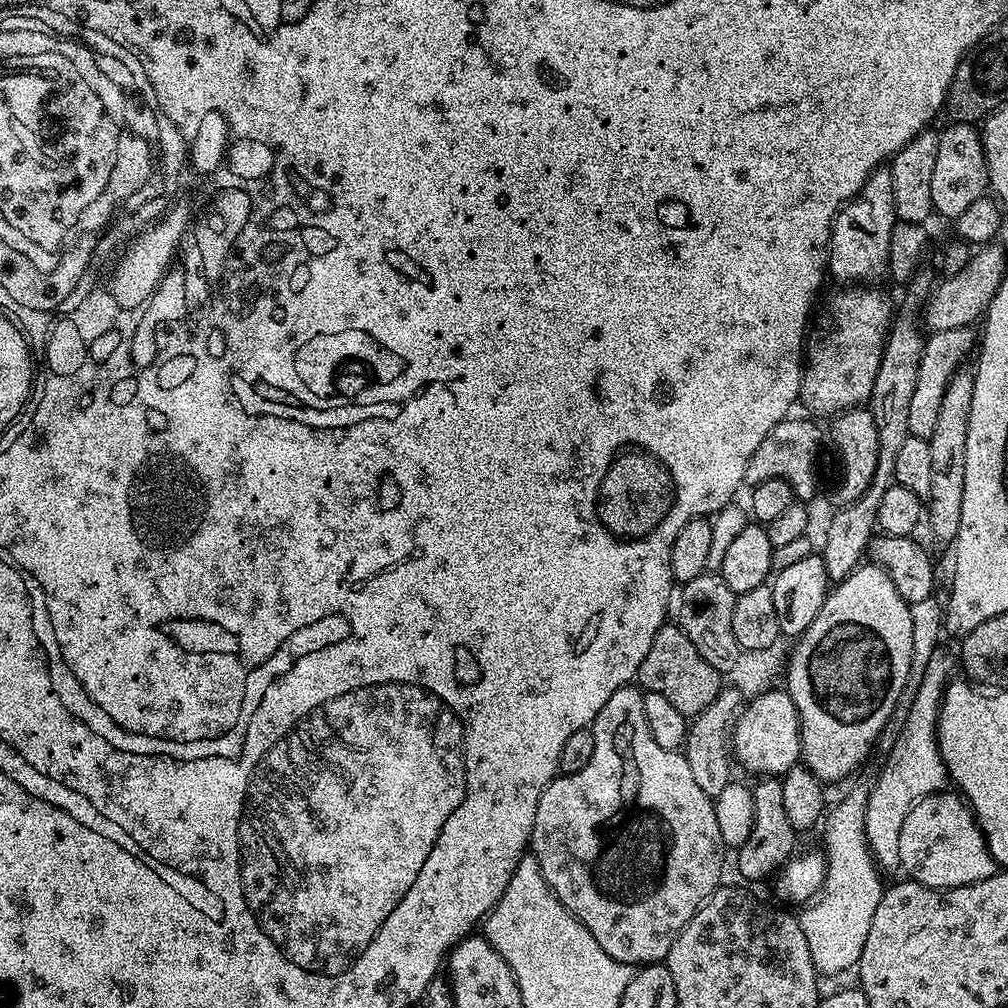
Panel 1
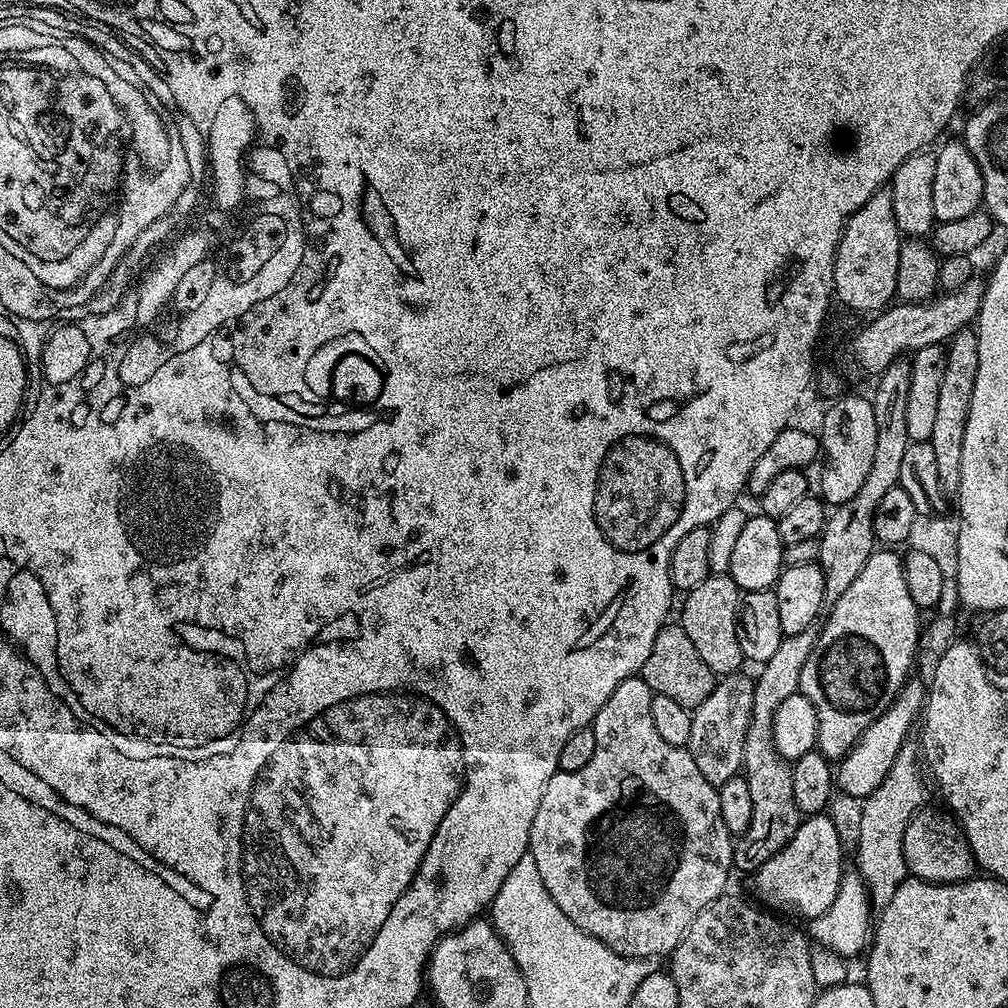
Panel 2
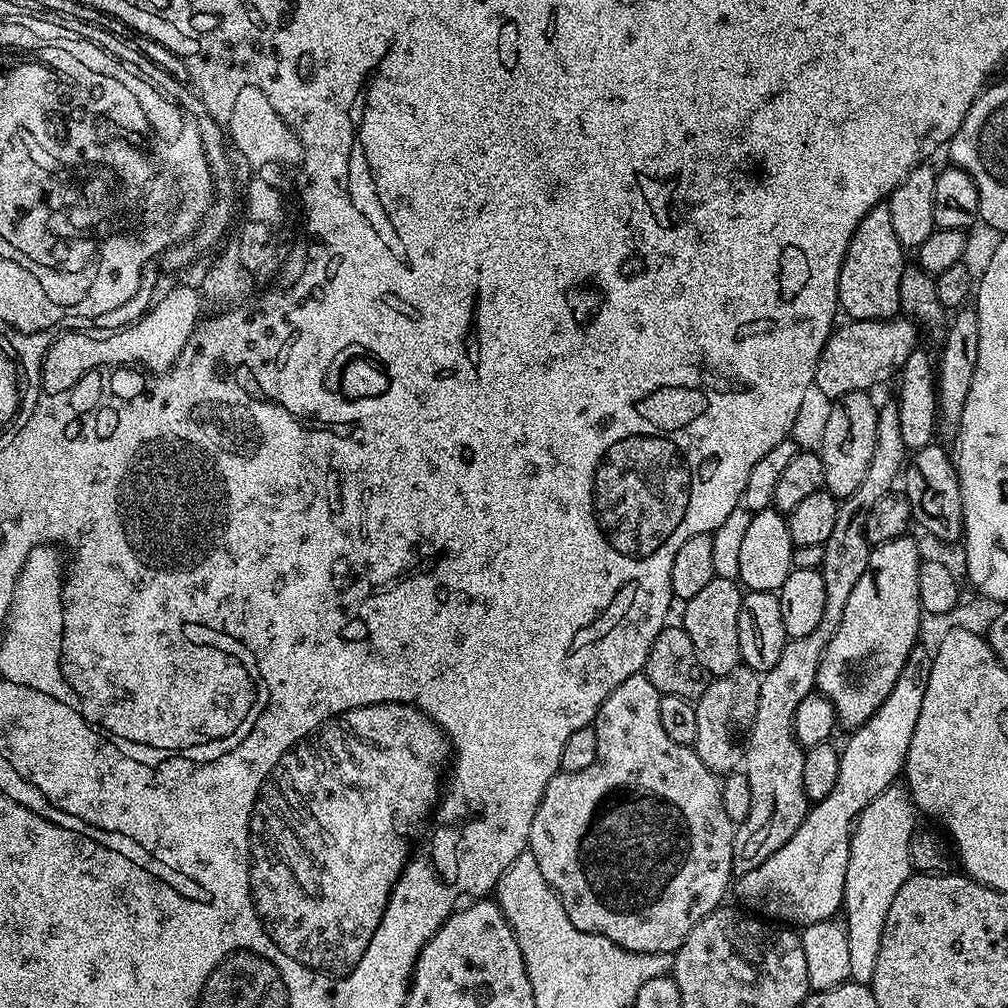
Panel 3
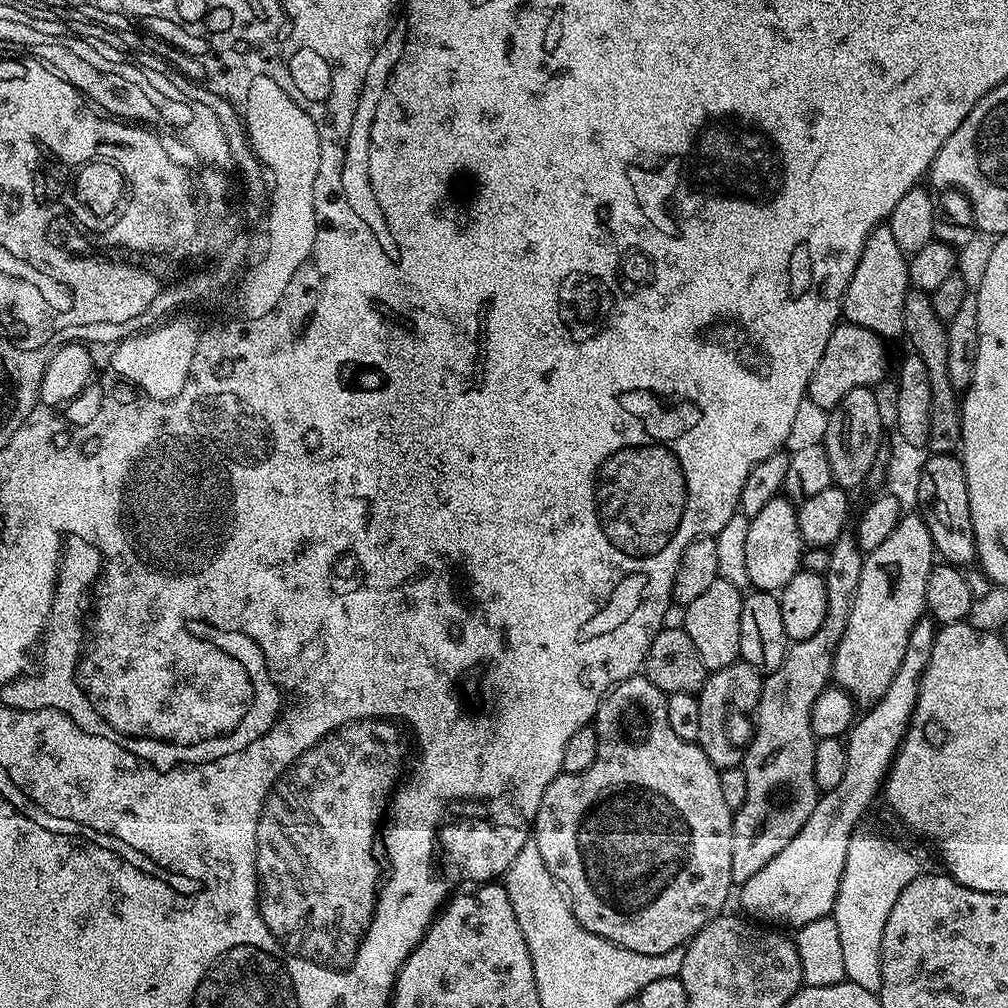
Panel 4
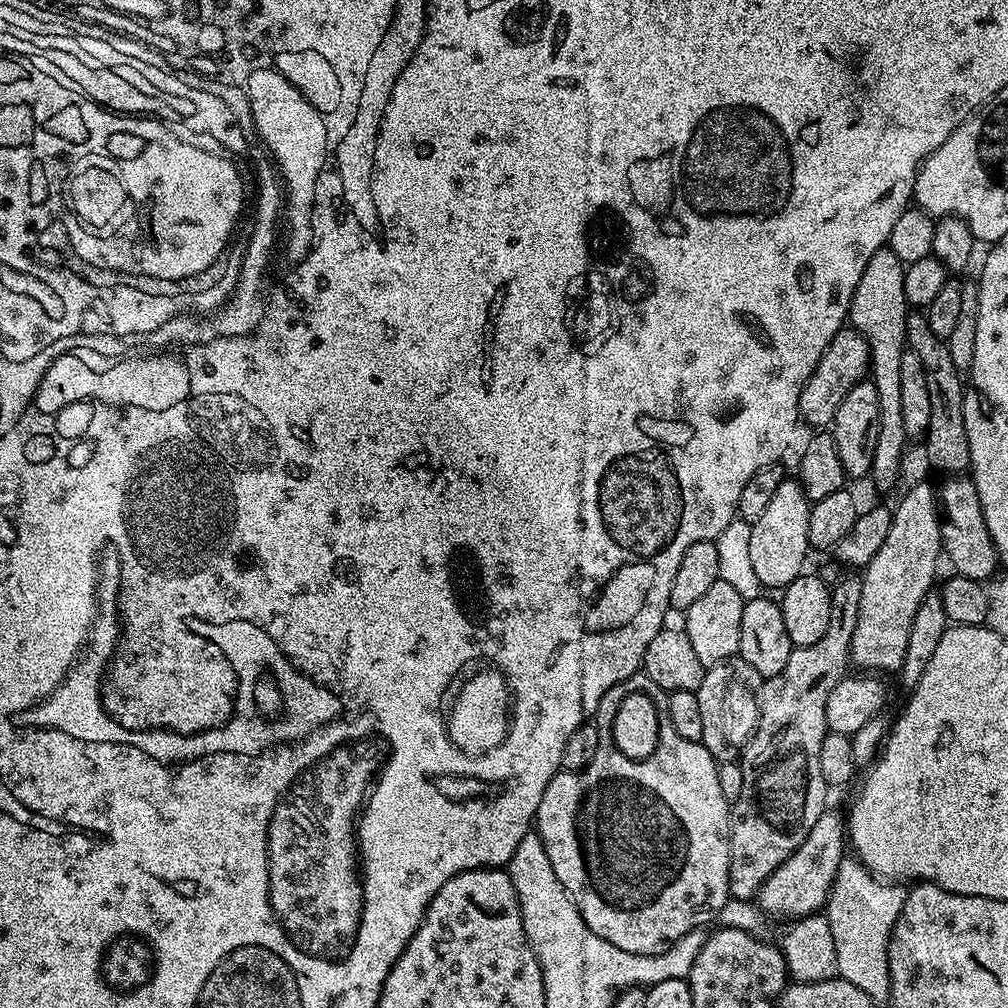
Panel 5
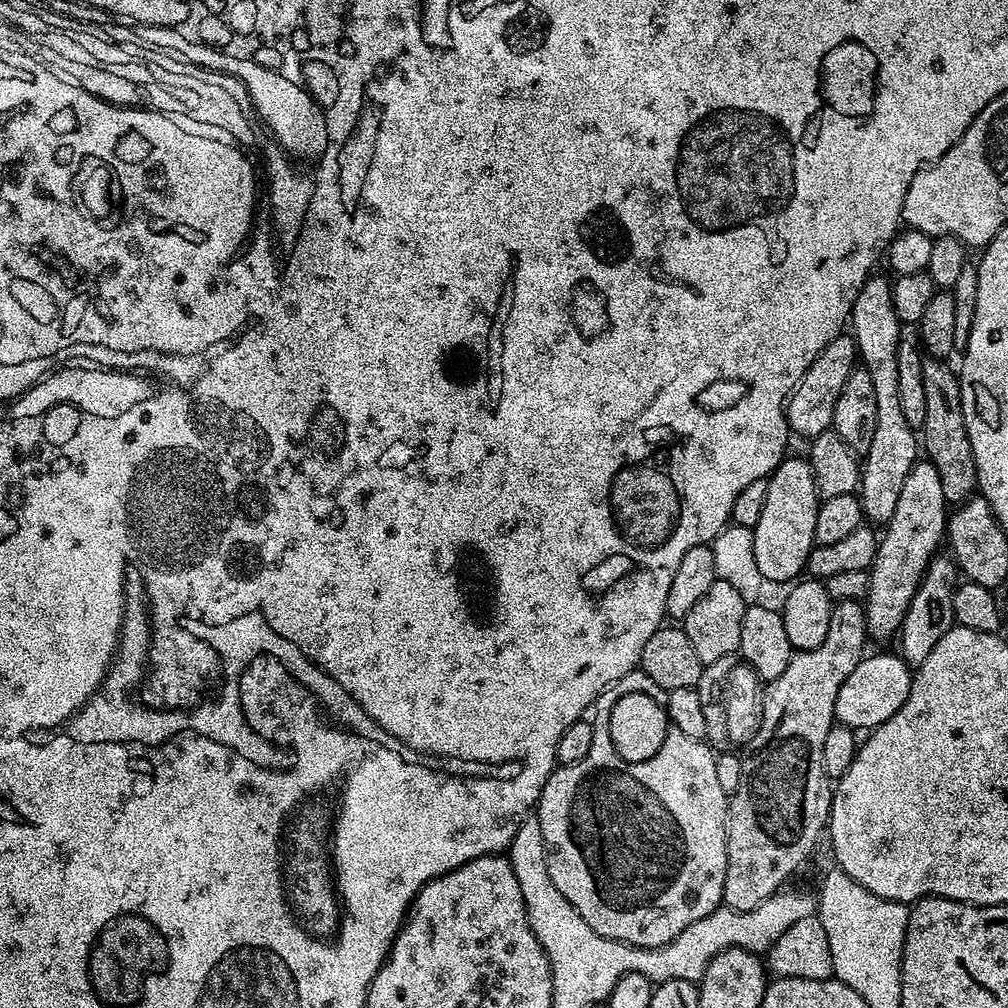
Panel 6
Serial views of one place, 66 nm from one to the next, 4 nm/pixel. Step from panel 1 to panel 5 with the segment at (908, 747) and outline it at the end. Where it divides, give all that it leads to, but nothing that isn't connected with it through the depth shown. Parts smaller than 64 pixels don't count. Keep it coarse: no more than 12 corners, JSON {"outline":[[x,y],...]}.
{"outline":[[855,858],[826,915],[839,979],[888,1003],[888,943],[905,889]]}

